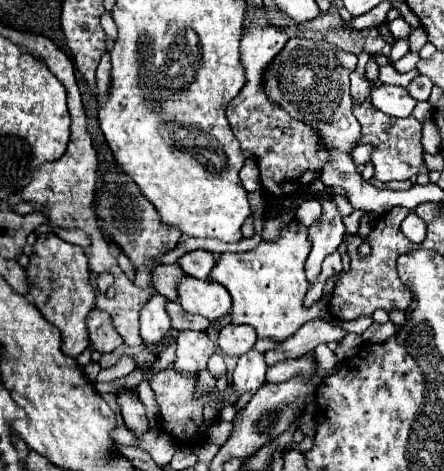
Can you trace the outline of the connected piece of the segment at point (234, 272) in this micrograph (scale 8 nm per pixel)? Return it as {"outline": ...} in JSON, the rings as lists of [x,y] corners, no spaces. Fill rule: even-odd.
{"outline":[[[292,223],[290,227],[284,227],[280,233],[280,239],[274,243],[260,243],[256,249],[246,251],[246,253],[222,253],[222,257],[218,259],[216,267],[210,273],[210,281],[220,283],[226,287],[226,291],[232,297],[232,323],[234,325],[250,325],[256,329],[258,339],[272,339],[272,341],[286,341],[288,337],[292,337],[306,321],[314,321],[320,319],[328,313],[328,302],[320,299],[318,303],[306,307],[304,305],[304,297],[308,291],[308,281],[304,277],[304,261],[310,253],[310,245],[308,245],[308,229],[302,223]]]}

